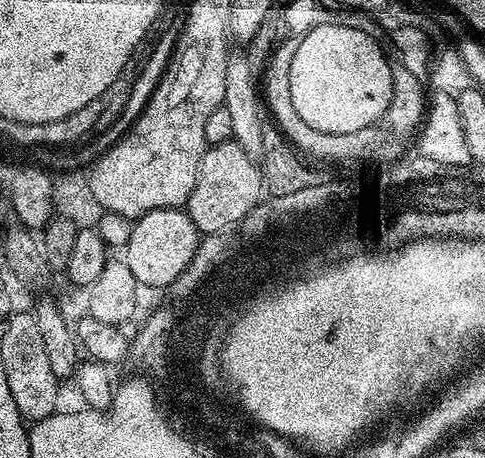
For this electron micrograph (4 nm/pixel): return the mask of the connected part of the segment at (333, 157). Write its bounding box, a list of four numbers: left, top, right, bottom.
[260,37,376,163]

